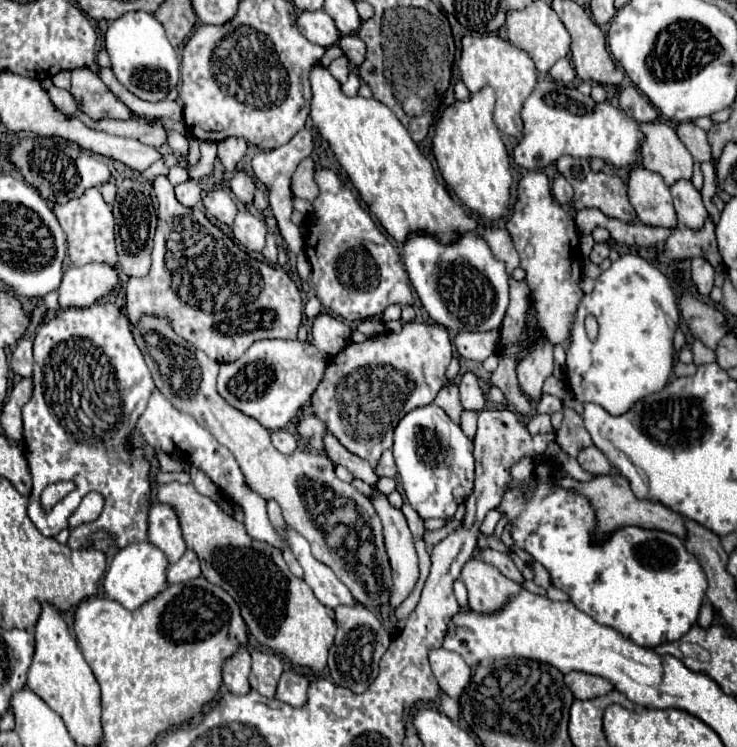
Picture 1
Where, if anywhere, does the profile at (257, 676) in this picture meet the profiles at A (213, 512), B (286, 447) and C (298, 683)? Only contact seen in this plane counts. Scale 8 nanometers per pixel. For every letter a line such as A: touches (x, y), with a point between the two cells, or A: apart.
A: touches (271, 650)
B: apart
C: touches (278, 681)

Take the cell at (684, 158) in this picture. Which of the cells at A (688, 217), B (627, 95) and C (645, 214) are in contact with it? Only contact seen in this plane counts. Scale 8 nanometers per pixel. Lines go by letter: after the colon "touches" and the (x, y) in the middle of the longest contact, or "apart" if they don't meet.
A: touches (678, 179)
B: touches (648, 121)
C: touches (655, 172)

